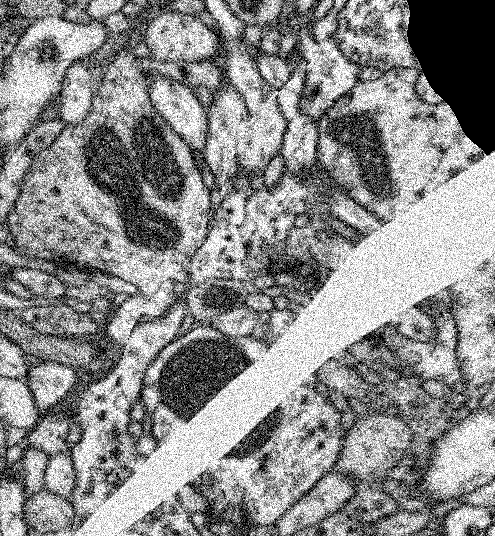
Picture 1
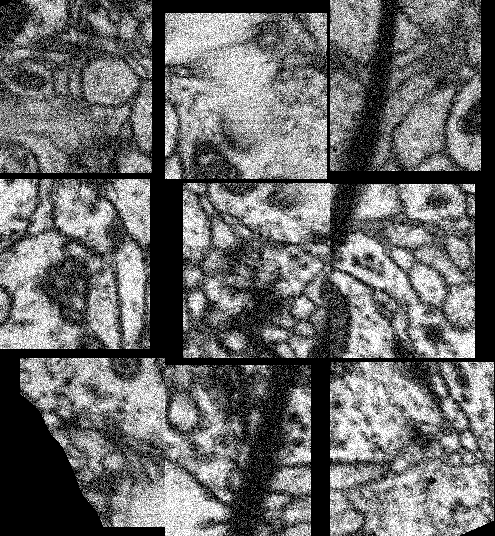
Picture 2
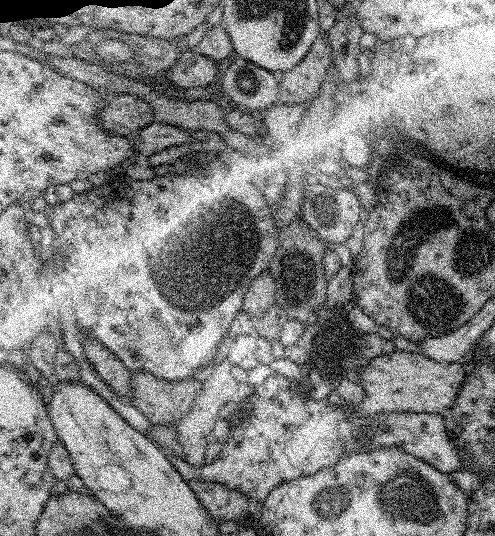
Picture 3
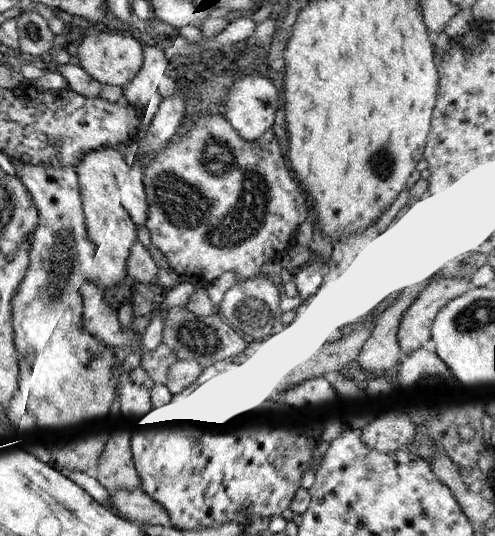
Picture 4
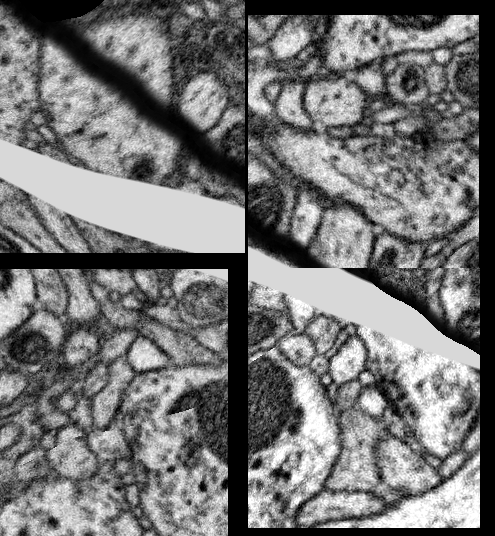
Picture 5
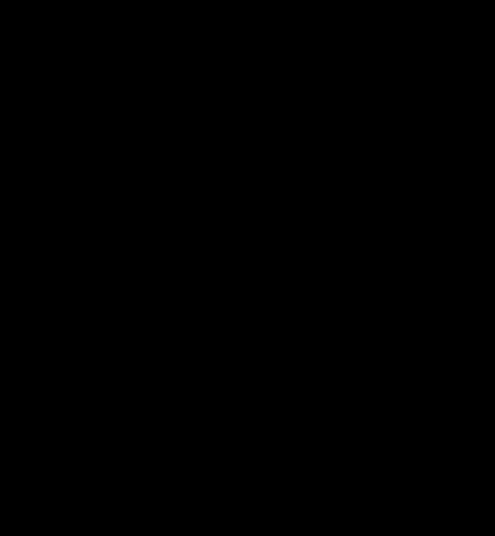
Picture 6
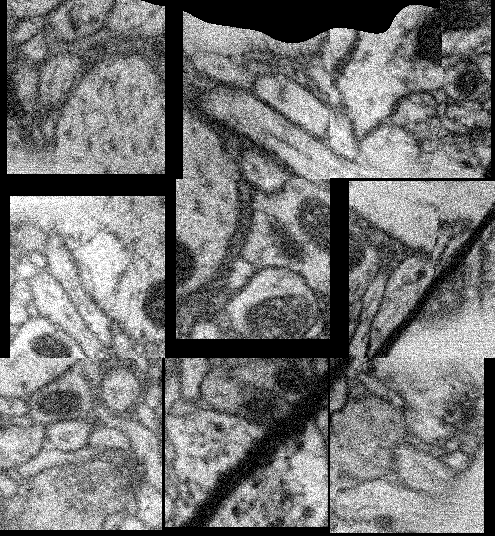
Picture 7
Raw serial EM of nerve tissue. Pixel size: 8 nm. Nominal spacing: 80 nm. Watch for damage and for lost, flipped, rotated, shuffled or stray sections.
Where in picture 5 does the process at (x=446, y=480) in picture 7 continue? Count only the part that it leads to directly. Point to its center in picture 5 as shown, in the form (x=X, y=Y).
(x=405, y=473)

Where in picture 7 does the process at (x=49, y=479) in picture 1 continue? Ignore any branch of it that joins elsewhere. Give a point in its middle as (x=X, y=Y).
(x=155, y=509)

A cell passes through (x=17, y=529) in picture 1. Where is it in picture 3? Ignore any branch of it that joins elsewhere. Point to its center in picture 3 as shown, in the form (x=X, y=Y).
(x=193, y=71)

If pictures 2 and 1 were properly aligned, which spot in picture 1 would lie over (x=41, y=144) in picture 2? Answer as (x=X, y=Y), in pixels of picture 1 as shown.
(x=297, y=63)

